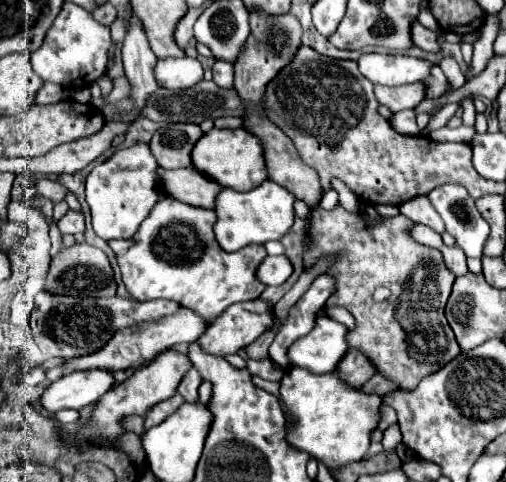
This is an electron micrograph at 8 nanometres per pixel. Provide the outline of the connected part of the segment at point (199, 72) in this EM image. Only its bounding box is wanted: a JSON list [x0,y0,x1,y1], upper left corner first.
[155,58,203,90]

